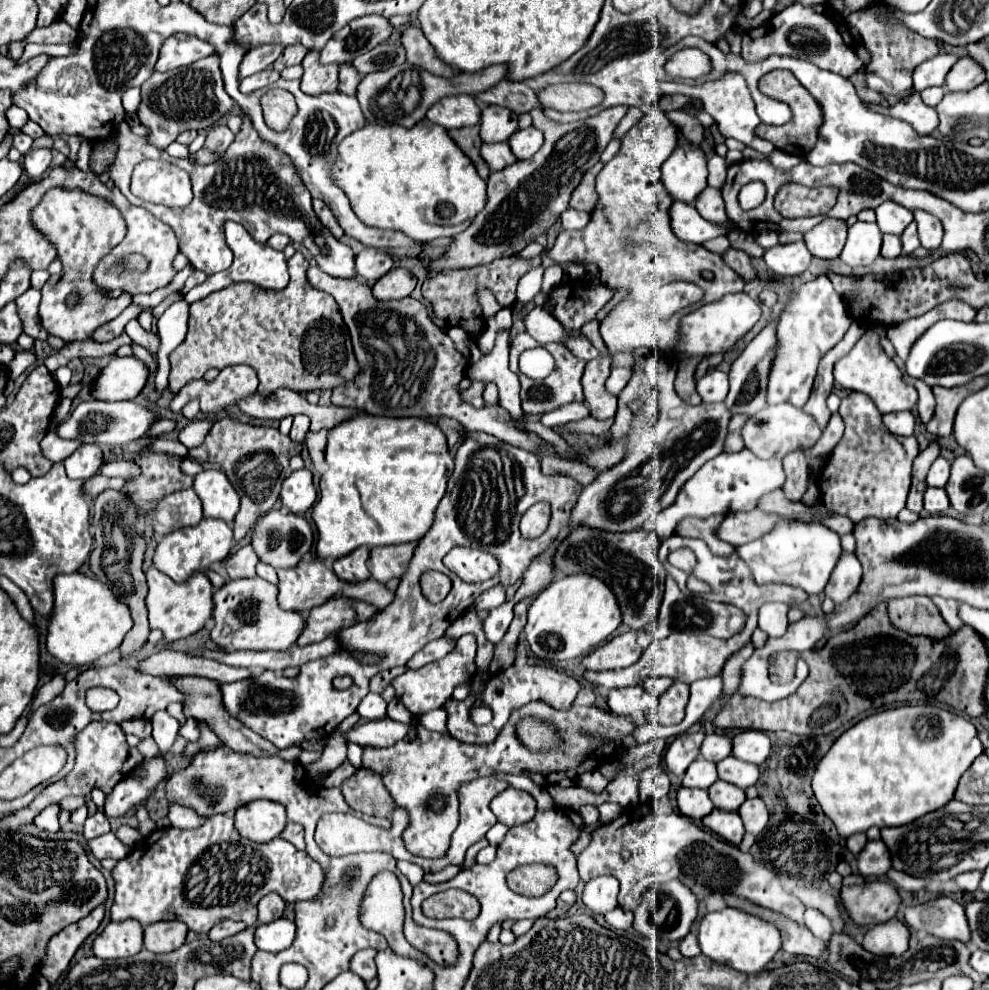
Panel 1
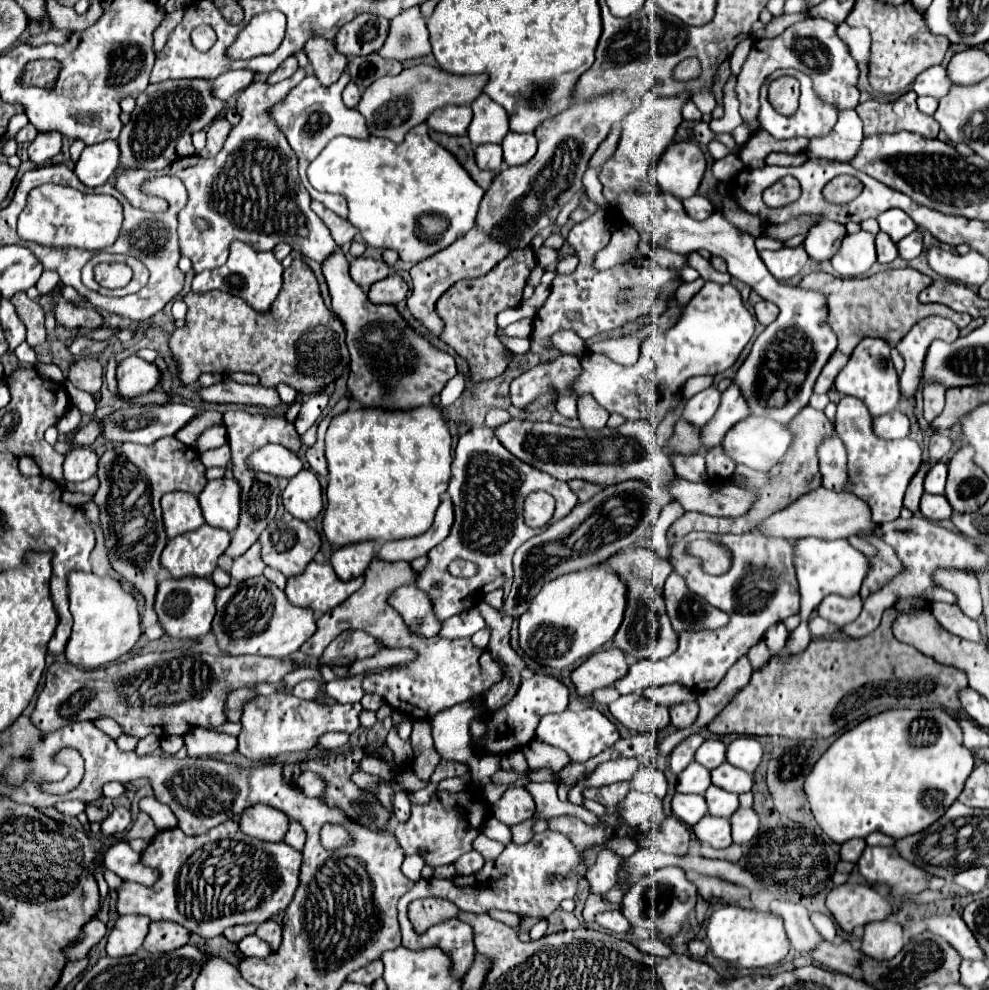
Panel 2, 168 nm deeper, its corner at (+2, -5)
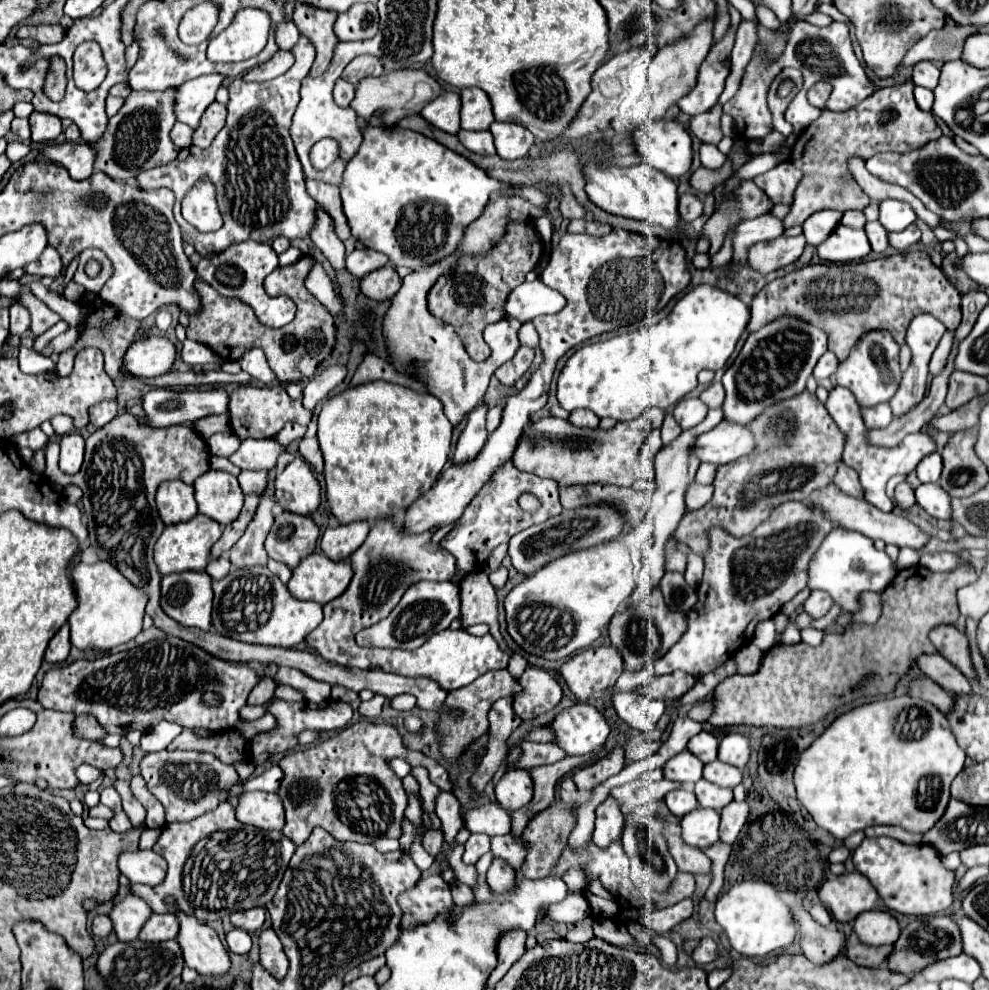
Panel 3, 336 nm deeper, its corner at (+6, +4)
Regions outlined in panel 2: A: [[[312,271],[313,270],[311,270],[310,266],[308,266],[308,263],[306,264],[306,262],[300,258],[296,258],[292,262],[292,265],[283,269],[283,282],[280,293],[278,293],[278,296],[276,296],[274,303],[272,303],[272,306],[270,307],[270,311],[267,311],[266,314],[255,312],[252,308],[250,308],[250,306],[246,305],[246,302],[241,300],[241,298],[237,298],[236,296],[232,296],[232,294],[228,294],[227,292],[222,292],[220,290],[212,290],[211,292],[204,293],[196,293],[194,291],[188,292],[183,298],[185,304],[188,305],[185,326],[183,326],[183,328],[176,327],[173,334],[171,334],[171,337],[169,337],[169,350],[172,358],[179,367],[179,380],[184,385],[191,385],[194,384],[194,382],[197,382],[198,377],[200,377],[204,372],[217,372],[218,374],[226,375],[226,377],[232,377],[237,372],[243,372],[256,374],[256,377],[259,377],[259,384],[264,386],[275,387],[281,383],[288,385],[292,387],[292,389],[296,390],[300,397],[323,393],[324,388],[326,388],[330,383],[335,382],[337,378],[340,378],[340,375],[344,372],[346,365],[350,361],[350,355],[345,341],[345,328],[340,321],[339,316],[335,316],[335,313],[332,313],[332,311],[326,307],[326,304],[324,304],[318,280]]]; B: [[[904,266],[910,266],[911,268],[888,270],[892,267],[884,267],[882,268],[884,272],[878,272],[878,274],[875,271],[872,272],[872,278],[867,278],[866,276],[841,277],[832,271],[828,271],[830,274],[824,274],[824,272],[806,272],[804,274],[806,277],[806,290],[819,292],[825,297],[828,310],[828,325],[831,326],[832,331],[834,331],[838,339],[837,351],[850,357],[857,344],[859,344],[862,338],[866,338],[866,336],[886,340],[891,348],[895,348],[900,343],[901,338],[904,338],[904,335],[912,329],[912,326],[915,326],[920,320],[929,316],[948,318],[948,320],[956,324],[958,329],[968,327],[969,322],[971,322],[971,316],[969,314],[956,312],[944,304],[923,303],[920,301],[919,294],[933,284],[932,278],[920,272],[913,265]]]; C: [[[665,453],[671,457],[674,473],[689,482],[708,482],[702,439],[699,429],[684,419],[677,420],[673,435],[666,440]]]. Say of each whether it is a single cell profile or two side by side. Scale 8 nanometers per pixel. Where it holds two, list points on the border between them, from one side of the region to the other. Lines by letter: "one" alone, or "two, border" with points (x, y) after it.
A: one
B: one
C: two, border (703, 455), (675, 455), (671, 457)

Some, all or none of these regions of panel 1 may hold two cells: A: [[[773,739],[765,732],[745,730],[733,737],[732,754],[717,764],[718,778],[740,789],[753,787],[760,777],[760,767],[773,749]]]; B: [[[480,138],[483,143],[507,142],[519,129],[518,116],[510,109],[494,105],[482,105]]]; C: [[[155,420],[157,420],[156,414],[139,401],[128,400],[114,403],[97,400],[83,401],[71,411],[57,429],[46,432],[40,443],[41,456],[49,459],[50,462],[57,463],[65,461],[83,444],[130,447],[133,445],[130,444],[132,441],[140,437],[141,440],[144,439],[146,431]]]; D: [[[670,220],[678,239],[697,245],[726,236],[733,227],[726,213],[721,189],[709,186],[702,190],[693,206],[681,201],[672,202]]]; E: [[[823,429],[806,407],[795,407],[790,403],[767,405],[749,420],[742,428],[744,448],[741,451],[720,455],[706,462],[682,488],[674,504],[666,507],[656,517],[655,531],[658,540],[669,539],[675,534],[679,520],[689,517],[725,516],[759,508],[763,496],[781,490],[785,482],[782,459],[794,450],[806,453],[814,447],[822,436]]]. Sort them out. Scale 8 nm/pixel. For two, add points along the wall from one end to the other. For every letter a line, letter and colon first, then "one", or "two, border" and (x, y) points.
A: two, border (731, 755), (733, 754), (741, 760), (753, 762), (757, 765)
B: one
C: two, border (56, 429), (56, 433), (62, 438), (76, 439), (83, 443)
D: two, border (693, 205), (702, 217), (720, 225), (726, 231)
E: two, border (744, 446), (755, 456), (766, 459), (778, 458), (780, 460)

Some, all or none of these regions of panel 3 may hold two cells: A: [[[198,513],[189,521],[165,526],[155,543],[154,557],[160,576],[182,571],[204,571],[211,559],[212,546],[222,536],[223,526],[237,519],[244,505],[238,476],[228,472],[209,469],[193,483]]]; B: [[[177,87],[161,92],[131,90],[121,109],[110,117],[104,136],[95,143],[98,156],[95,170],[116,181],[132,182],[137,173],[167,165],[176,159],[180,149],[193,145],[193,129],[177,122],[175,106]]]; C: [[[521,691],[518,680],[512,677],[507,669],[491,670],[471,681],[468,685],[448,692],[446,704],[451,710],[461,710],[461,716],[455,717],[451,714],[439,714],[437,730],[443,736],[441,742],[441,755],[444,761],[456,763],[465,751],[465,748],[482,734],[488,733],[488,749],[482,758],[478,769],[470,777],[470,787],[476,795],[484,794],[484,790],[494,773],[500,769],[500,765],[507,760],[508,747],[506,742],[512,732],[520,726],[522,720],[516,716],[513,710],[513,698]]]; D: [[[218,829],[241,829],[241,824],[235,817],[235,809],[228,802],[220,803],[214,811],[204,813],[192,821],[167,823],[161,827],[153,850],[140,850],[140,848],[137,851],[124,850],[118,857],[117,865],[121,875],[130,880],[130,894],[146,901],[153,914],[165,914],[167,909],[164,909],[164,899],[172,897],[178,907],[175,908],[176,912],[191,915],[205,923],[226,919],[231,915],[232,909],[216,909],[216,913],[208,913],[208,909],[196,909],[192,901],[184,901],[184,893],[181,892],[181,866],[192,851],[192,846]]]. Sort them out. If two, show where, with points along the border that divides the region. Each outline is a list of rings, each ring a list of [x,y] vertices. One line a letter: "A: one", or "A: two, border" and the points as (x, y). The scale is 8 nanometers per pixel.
A: two, border (198, 512), (212, 518), (222, 526)
B: two, border (176, 121), (169, 131), (169, 137), (179, 149)
C: two, border (512, 698), (508, 695), (501, 696), (488, 710), (486, 715), (488, 722), (487, 732)
D: two, border (153, 849), (166, 863), (163, 879), (155, 885), (131, 884)

